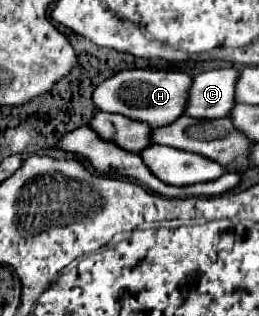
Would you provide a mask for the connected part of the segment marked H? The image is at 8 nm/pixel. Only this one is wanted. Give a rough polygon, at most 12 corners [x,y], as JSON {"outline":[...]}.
{"outline":[[121,70],[93,104],[149,126],[183,114],[191,76]]}

